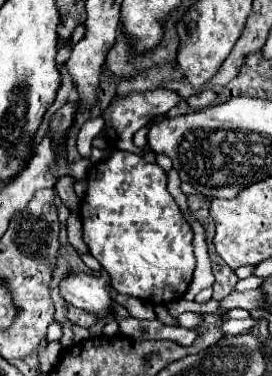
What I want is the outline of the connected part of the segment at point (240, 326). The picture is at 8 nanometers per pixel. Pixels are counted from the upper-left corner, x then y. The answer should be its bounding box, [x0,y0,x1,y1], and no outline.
[221,318,255,336]

